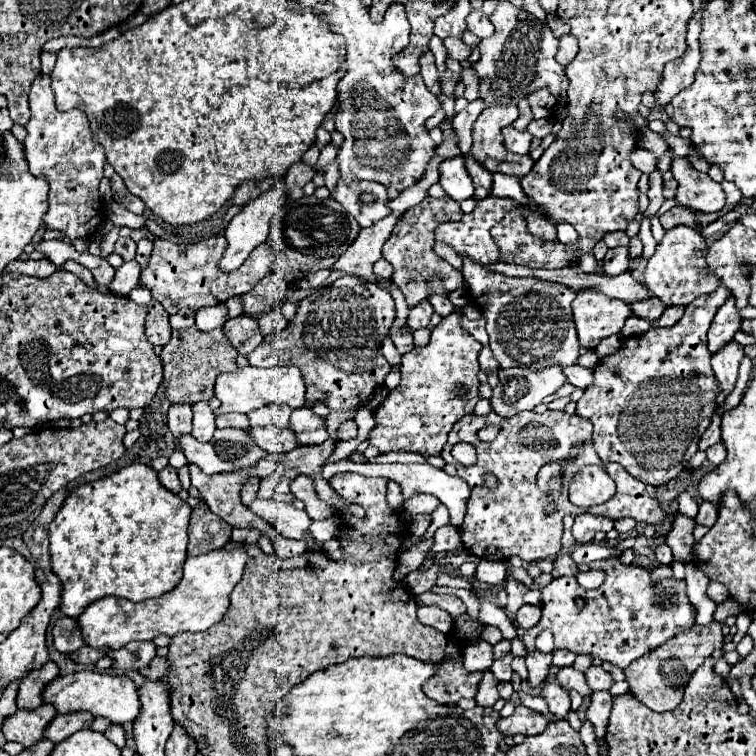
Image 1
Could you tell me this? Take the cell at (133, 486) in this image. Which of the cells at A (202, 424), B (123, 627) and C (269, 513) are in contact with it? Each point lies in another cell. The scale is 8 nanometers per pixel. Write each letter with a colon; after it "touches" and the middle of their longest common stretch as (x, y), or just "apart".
A: apart
B: touches (140, 600)
C: apart

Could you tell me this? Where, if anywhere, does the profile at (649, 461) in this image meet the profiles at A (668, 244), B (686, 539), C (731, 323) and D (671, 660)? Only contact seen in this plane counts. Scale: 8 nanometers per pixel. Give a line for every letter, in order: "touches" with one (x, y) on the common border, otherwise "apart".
A: touches (702, 294)
B: apart
C: touches (711, 324)
D: apart

